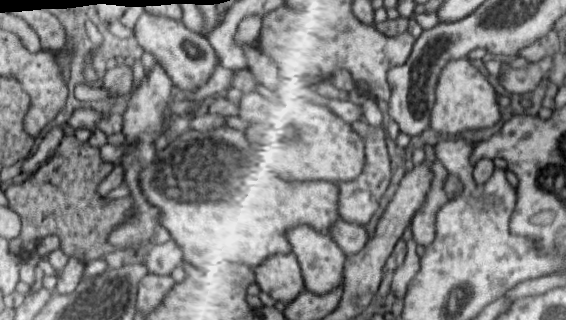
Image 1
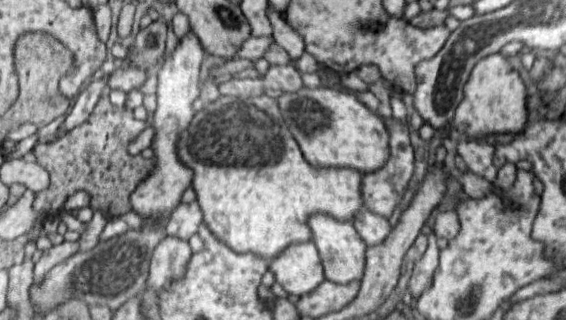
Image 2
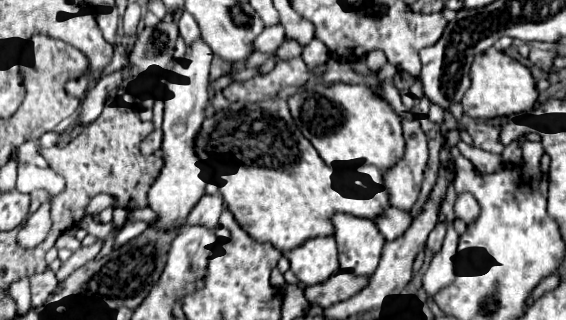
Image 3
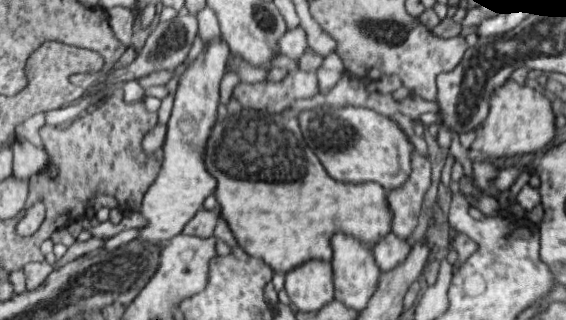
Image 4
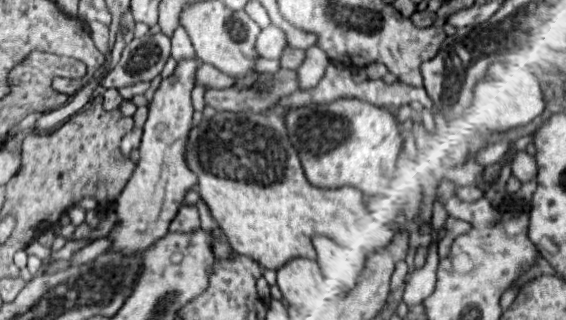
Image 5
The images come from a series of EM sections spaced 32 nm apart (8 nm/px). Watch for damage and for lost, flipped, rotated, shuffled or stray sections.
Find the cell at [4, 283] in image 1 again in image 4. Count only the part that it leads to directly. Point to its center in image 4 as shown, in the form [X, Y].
[29, 224]

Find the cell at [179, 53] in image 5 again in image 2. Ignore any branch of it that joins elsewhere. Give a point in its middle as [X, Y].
[180, 23]

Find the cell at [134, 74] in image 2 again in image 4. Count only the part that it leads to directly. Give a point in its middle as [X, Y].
[160, 78]

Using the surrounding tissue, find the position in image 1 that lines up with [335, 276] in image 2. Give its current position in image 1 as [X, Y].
[316, 286]

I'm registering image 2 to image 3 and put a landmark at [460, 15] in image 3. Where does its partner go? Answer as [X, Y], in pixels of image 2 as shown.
[465, 22]

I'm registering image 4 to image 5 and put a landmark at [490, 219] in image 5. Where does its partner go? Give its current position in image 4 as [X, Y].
[500, 240]

